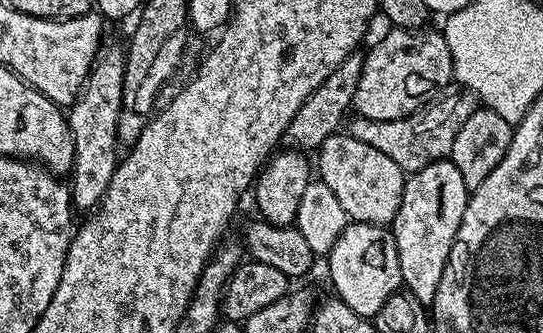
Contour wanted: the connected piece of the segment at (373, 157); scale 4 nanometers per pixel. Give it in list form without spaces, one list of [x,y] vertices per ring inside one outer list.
[[[346,131],[333,133],[328,139],[324,139],[322,146],[316,150],[316,173],[320,180],[334,192],[336,199],[340,199],[347,218],[351,222],[363,221],[369,225],[385,226],[389,226],[393,222],[396,211],[400,207],[406,177],[404,170],[396,163],[392,163],[392,159],[388,159],[388,155],[376,151],[376,147],[368,147],[368,143],[351,137]]]

